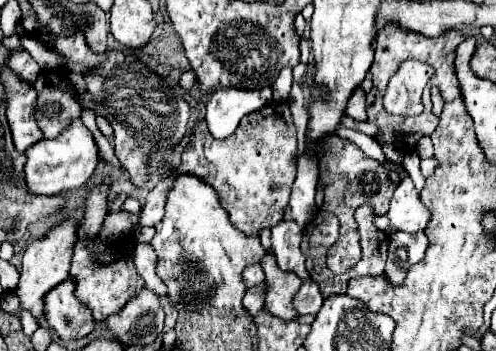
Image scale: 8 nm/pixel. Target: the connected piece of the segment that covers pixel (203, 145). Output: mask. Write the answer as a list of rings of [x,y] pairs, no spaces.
[[[269,102],[261,110],[243,116],[239,128],[227,140],[217,140],[207,130],[207,122],[201,118],[191,130],[189,144],[181,154],[181,164],[175,168],[175,176],[159,182],[147,196],[141,210],[141,226],[155,226],[163,218],[167,190],[179,174],[191,174],[211,184],[219,196],[219,202],[229,214],[229,222],[243,234],[257,236],[261,228],[279,224],[289,204],[291,186],[295,180],[293,154],[297,150],[297,128],[289,110],[289,102]]]

